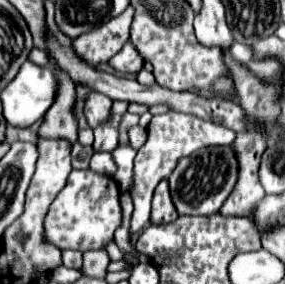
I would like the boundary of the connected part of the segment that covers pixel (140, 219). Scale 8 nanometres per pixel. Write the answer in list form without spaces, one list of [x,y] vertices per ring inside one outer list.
[[[168,111],[164,115],[154,115],[150,119],[148,125],[148,141],[138,149],[136,159],[134,159],[134,187],[130,189],[132,201],[134,201],[134,215],[132,215],[132,229],[130,233],[136,235],[150,219],[150,201],[152,201],[152,193],[154,187],[168,177],[174,167],[176,161],[184,155],[194,153],[200,147],[210,147],[210,145],[232,145],[234,141],[234,131],[230,131],[228,127],[216,125],[216,123],[206,123],[194,115],[182,115],[176,111]]]

